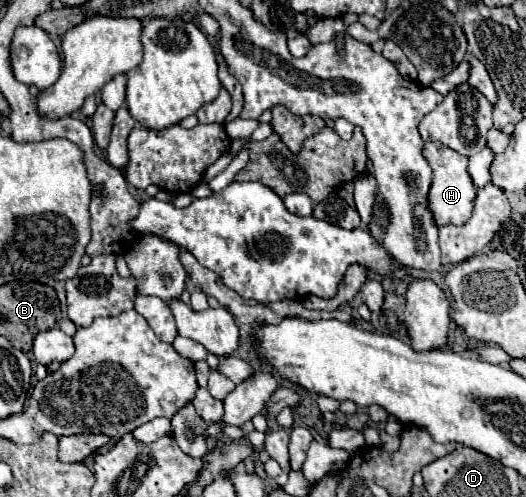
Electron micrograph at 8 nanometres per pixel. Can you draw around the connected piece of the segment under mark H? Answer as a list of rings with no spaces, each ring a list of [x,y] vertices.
[[[425,142],[423,156],[427,158],[427,162],[433,170],[433,182],[431,182],[427,200],[429,200],[429,210],[435,218],[435,224],[439,228],[447,226],[447,224],[455,224],[455,226],[465,224],[471,216],[473,196],[475,196],[473,182],[469,180],[469,174],[467,174],[467,156],[453,152],[451,148],[443,146],[441,142]]]

